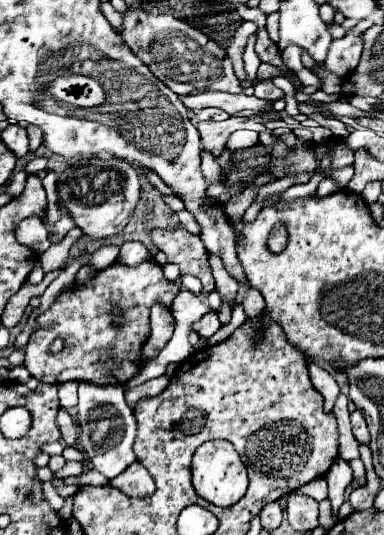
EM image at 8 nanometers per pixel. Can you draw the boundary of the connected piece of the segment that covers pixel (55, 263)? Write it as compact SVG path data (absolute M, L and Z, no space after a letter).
M69 232L59 244L51 244L43 254L41 254L41 268L43 272L51 272L51 270L57 270L57 268L63 268L65 260L67 260L67 254L69 254L69 248L71 244L79 238L79 232Z

